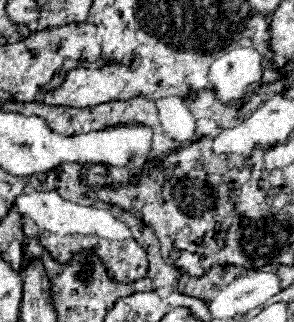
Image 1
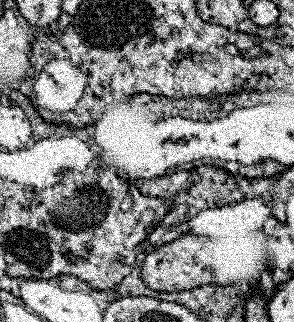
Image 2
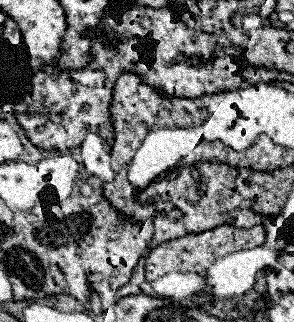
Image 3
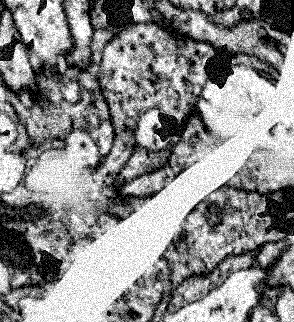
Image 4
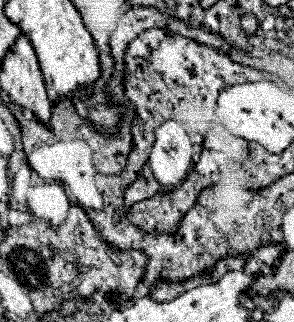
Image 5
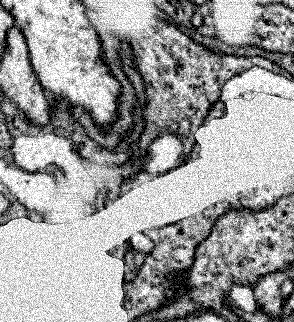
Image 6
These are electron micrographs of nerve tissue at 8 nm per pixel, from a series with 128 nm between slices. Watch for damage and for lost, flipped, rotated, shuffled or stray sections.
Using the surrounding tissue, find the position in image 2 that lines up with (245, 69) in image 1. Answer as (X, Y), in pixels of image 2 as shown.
(48, 69)

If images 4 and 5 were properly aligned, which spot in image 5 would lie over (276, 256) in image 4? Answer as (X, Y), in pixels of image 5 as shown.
(273, 253)

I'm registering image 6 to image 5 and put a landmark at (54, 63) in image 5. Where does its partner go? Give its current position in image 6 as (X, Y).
(44, 42)

